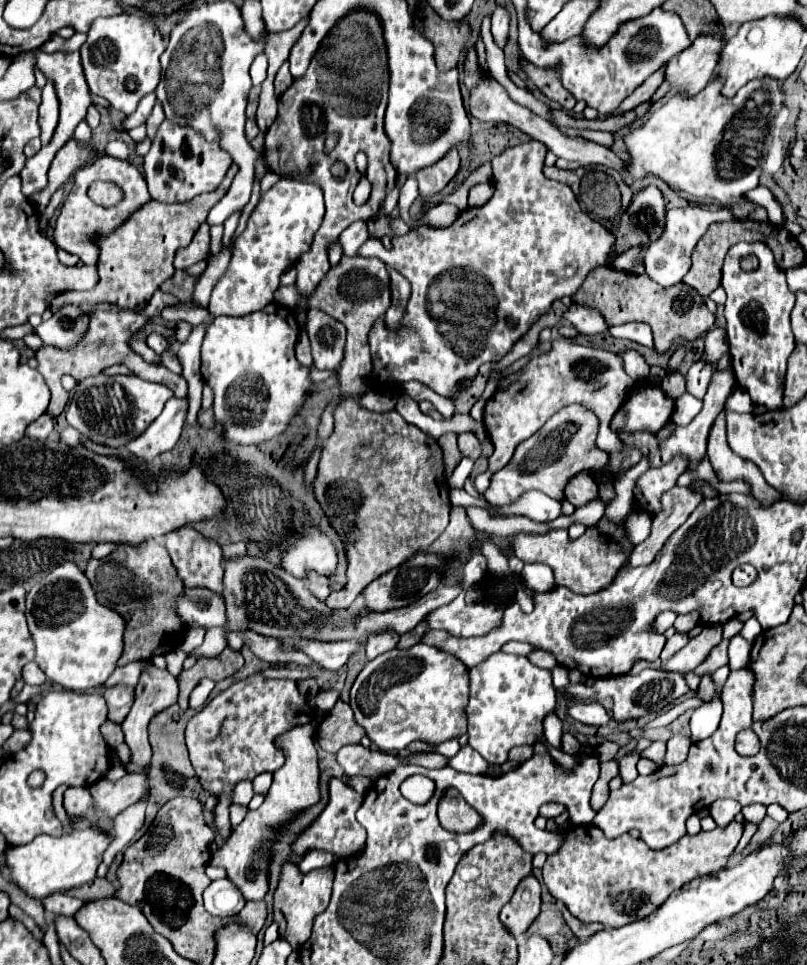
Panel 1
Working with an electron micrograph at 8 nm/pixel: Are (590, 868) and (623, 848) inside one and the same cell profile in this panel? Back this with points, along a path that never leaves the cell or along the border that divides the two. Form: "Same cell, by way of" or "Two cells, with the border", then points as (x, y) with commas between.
Same cell, by way of (601, 872)

